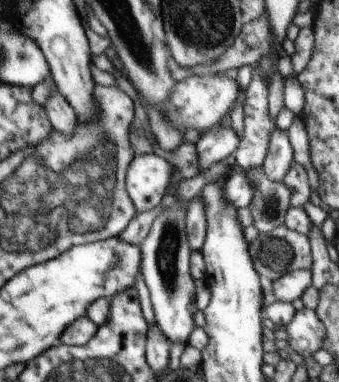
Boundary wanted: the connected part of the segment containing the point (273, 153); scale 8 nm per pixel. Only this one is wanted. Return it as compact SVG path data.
M275 126L268 140L262 171L269 180L282 182L293 161L294 152L287 131Z

